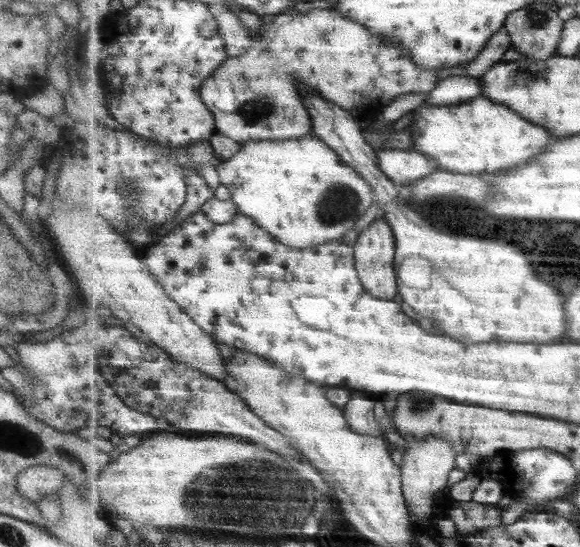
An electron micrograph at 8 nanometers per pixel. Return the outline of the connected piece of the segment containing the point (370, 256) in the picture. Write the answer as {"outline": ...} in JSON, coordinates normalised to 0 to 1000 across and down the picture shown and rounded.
{"outline":[[[660,395],[647,400],[640,413],[621,426],[614,442],[616,495],[629,527],[645,543],[679,550],[690,539],[688,499],[684,499],[684,435],[678,413]]]}

